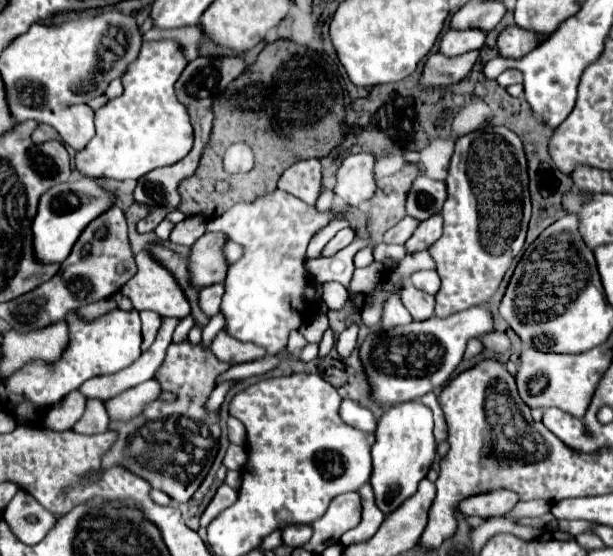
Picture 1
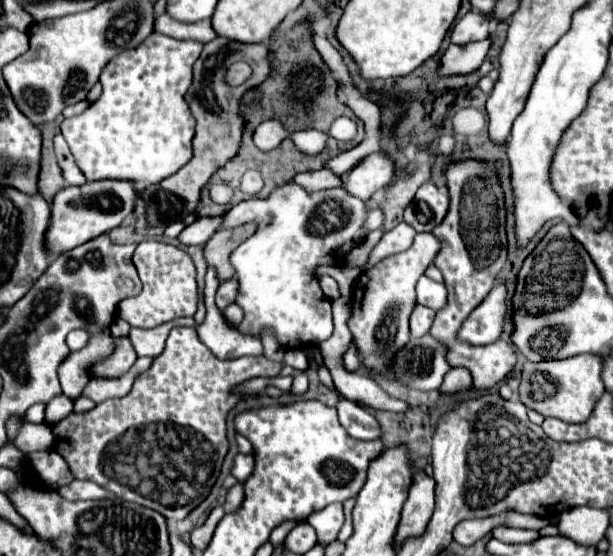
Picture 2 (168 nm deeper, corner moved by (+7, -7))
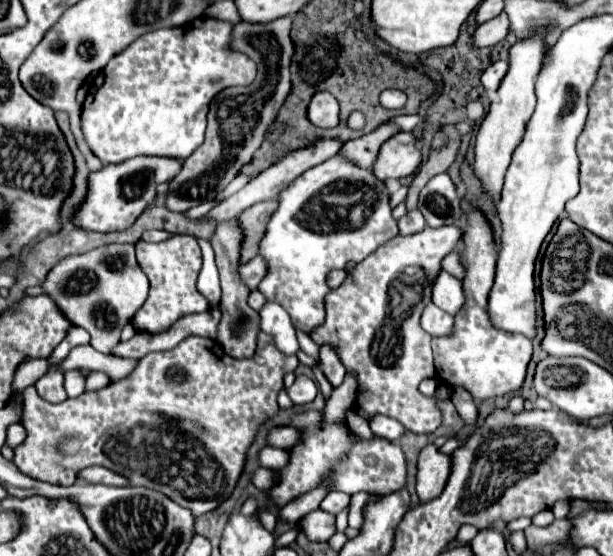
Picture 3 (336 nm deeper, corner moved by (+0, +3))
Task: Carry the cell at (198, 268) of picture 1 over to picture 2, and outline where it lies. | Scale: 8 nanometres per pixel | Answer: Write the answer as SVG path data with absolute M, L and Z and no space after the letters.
M243 224L237 228L223 228L213 234L213 238L205 244L205 258L207 264L213 264L219 280L229 280L235 276L235 270L229 262L229 254L255 232L255 224Z

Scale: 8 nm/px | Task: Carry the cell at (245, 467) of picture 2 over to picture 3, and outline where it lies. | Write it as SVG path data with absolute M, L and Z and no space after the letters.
M264 446L260 452L258 452L258 462L260 466L264 468L272 468L272 470L278 470L282 468L286 462L288 462L288 454L280 448L272 448L272 446Z

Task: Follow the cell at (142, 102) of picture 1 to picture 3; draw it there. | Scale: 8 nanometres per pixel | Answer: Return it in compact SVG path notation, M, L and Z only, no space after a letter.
M196 18L188 26L160 28L142 34L126 50L116 54L90 86L82 104L80 124L88 148L104 164L118 164L136 156L168 156L186 160L204 142L208 104L226 86L248 86L256 78L256 62L242 52L228 50L232 24L212 18Z

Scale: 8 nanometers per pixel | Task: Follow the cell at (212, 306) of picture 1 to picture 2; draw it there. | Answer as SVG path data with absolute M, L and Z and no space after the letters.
M231 278L231 280L225 280L221 282L219 290L217 290L217 306L221 310L225 310L229 304L233 304L237 298L237 278Z

